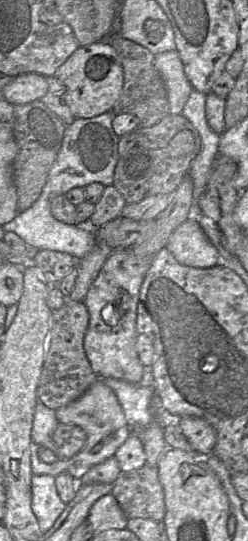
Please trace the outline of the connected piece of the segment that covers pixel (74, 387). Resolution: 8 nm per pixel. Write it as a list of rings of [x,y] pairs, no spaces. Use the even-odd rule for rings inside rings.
[[[66,300],[65,304],[52,310],[52,328],[37,397],[47,407],[57,410],[79,398],[98,379],[84,350],[84,337],[89,325],[89,313],[83,301]]]

